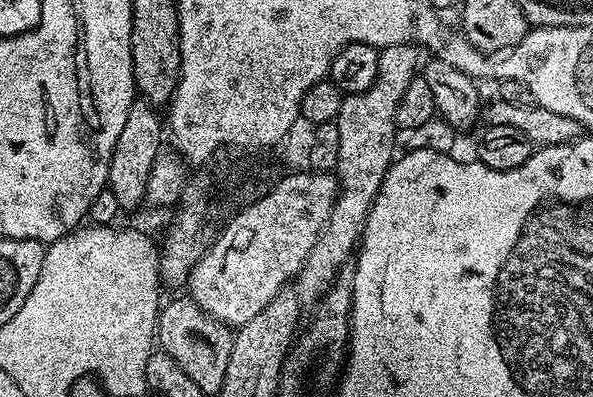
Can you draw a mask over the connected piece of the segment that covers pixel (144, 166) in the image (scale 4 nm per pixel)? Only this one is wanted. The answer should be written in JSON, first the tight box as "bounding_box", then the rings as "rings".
{"bounding_box":[106,98,164,213],"rings":[[[135,98],[132,109],[128,109],[128,117],[124,121],[124,129],[116,140],[116,149],[112,149],[112,161],[106,178],[108,190],[116,193],[116,201],[120,201],[123,212],[129,213],[146,201],[148,189],[148,173],[152,173],[152,165],[156,161],[156,153],[164,145],[164,119],[156,108],[145,99]]]}

